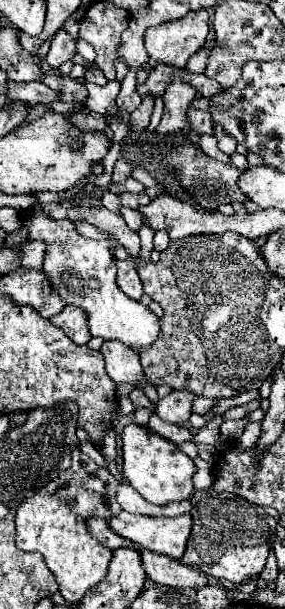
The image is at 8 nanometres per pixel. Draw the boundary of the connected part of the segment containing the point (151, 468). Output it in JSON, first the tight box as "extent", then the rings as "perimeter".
{"extent":[121,425,197,505],"perimeter":[[[127,425],[121,433],[123,437],[123,477],[127,483],[139,491],[149,503],[165,505],[171,501],[183,501],[193,491],[193,473],[197,471],[191,457],[187,457],[173,441],[163,439],[143,425]]]}

